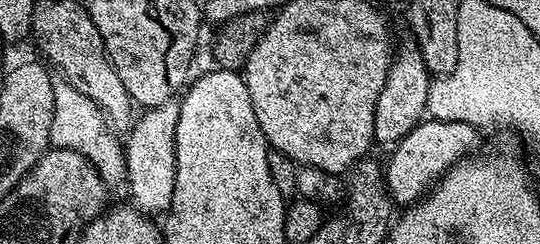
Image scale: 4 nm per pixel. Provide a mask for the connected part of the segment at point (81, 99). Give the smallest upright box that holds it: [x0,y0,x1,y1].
[50,80,126,184]

